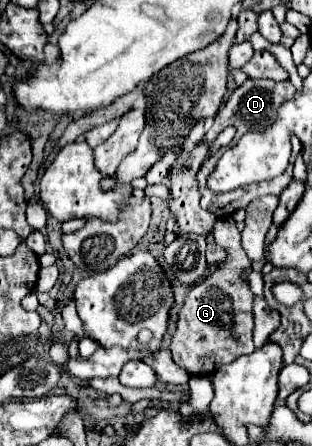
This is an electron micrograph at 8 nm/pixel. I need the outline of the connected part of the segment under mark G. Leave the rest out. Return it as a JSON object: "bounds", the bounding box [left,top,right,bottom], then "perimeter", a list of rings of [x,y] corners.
{"bounds":[171,217,255,375],"perimeter":[[[233,217],[217,219],[213,229],[213,239],[219,247],[225,249],[227,257],[219,267],[209,273],[203,281],[195,283],[189,293],[183,309],[179,311],[177,331],[171,339],[173,361],[187,369],[191,375],[213,373],[215,369],[231,363],[241,355],[255,351],[253,347],[253,291],[243,279],[245,271],[251,271],[251,261],[243,253],[239,241],[239,229],[235,227]]]}

